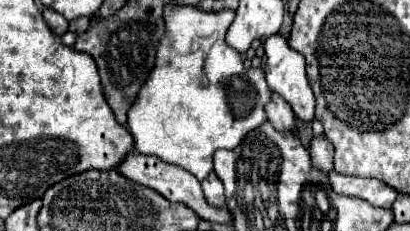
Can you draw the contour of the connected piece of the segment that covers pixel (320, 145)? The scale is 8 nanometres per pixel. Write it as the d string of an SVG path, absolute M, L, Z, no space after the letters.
M315 137L311 141L309 153L311 153L313 165L317 169L321 169L325 175L329 175L331 173L331 167L333 167L333 147L327 141L327 137Z

